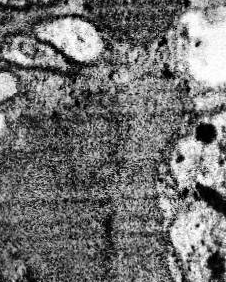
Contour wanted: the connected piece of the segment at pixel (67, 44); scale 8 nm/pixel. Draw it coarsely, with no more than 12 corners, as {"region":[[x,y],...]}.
{"region":[[80,16],[44,18],[30,30],[76,64],[106,50],[98,28]]}

